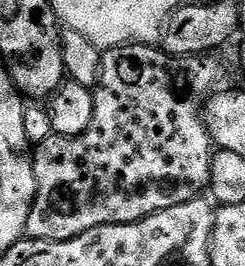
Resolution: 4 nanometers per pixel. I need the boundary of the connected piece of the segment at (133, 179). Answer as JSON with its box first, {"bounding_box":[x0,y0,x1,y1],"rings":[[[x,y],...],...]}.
{"bounding_box":[25,45,217,242],"rings":[[[155,45],[116,46],[113,50],[103,51],[100,56],[100,75],[96,81],[95,89],[92,90],[94,118],[90,120],[90,128],[86,128],[86,132],[73,138],[50,137],[35,147],[32,167],[36,177],[36,199],[32,205],[30,216],[26,220],[25,235],[47,242],[61,242],[62,240],[70,240],[90,228],[130,224],[143,218],[149,218],[151,214],[166,212],[166,208],[178,208],[178,204],[186,204],[190,200],[201,197],[209,189],[208,181],[210,180],[210,168],[214,153],[212,138],[204,126],[202,111],[204,103],[212,97],[217,89],[216,70],[204,62],[207,61],[201,60],[199,57],[189,58],[183,62],[181,59],[173,58],[170,54],[165,54],[163,49],[157,48]]]}

